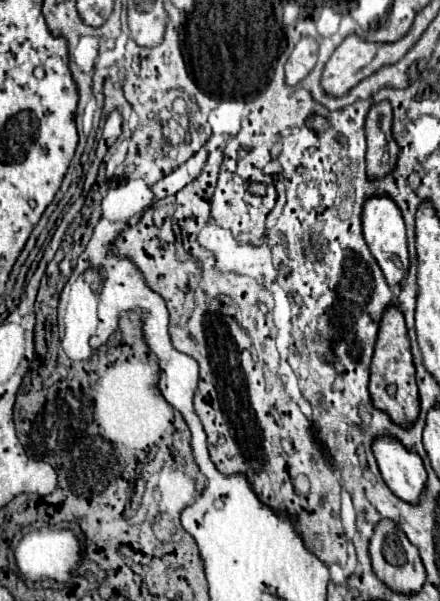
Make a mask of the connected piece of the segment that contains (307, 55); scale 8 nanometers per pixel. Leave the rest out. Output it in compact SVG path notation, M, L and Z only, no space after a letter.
M302 38L294 52L290 54L284 70L286 70L286 84L288 86L298 86L300 80L306 78L306 74L314 68L316 64L316 54L318 54L318 44L314 38Z

